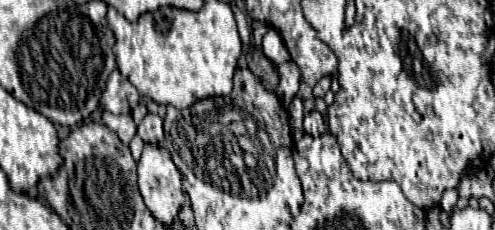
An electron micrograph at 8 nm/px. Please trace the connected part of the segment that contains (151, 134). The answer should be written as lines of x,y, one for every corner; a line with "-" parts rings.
148,113
137,126
137,135
144,143
150,143
150,145
162,143
164,131
162,131
162,119
160,119
160,115

